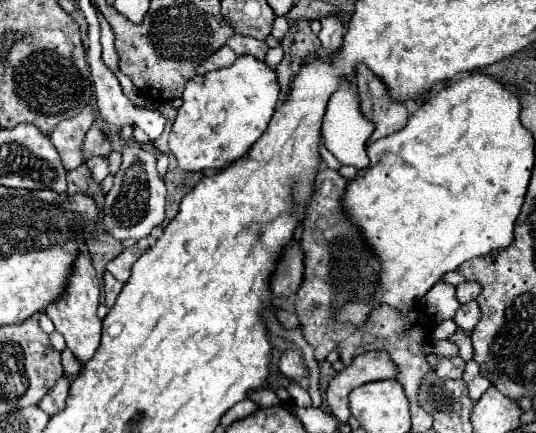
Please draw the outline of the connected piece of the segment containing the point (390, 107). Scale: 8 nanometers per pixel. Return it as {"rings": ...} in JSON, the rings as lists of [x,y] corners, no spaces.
{"rings":[[[359,65],[355,73],[355,83],[361,95],[361,111],[369,121],[375,123],[375,131],[369,137],[369,143],[377,141],[377,137],[385,137],[403,129],[405,121],[409,119],[407,105],[393,99],[387,93],[383,81],[365,65]]]}

